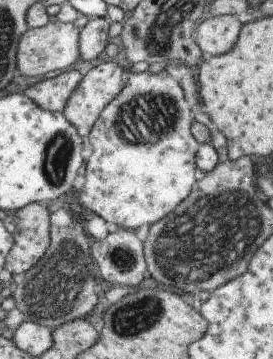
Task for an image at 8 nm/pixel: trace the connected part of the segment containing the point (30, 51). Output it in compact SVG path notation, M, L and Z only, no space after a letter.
M49 22L42 28L27 29L18 41L16 49L16 70L20 75L27 78L37 78L55 70L70 69L77 65L79 58L78 46L79 30L73 22L63 24L63 22Z

